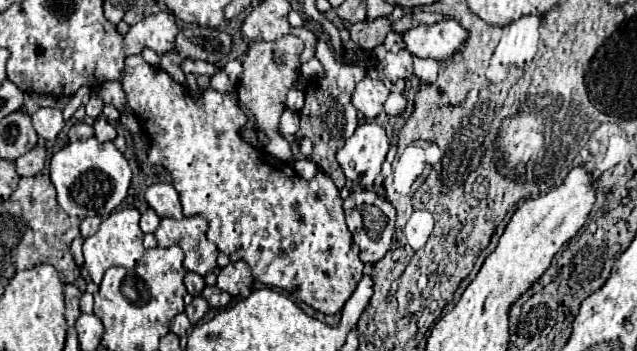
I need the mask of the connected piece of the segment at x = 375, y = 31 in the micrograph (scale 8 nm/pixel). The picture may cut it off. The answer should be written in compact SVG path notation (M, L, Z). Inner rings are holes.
M376 18L376 20L362 20L362 22L356 22L352 24L350 28L350 38L366 48L366 50L372 50L376 48L378 44L384 42L386 34L392 30L392 22L390 18Z

